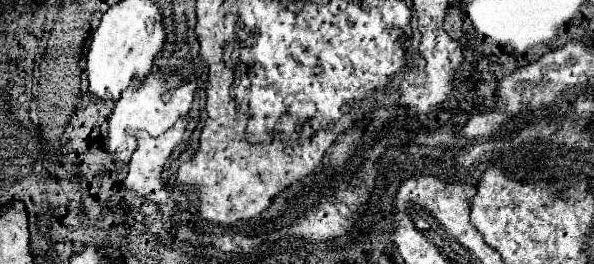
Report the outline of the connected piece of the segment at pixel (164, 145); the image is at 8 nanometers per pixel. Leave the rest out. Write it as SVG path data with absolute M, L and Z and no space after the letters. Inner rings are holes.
M184 116L184 120L180 120L178 124L174 124L174 128L166 130L164 134L160 134L156 138L148 136L148 134L140 134L138 136L138 148L132 154L132 160L128 162L128 176L124 180L124 188L126 190L134 192L136 196L140 196L140 198L144 198L144 200L148 200L152 204L158 204L158 208L160 208L160 204L174 204L174 200L170 198L172 192L168 190L166 184L162 184L160 174L162 174L162 166L170 158L172 150L180 144L182 134L184 134L184 128L186 128L186 122L188 122L188 116Z

